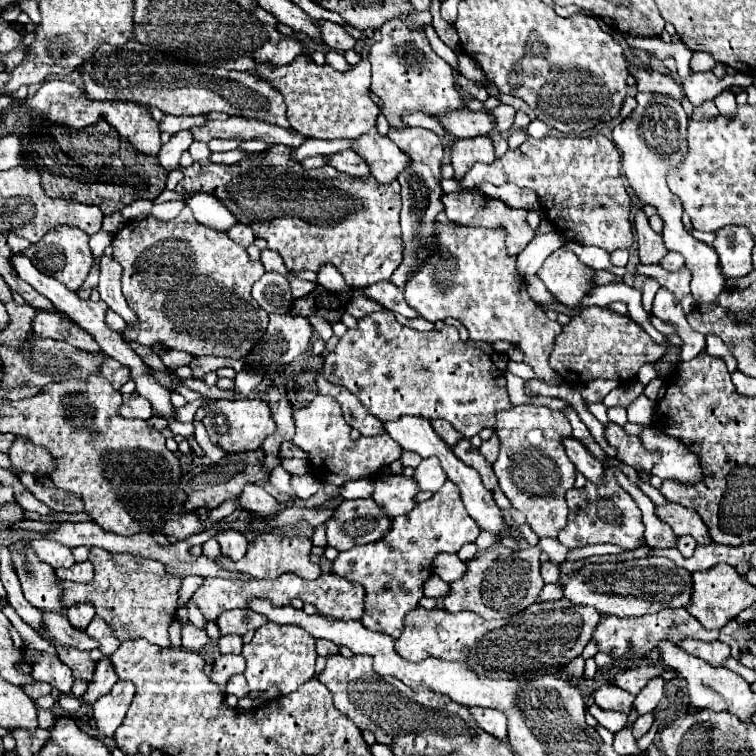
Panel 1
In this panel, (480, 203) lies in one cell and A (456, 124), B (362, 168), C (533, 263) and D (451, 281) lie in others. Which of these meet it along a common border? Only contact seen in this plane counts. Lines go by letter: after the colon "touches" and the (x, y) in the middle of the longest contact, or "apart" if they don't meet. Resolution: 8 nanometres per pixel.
A: apart
B: apart
C: touches (526, 246)
D: touches (491, 228)

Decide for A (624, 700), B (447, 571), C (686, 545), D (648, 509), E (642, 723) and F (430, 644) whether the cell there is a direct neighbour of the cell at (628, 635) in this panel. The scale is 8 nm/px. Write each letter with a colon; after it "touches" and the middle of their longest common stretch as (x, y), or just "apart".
A: apart
B: apart
C: apart
D: apart
E: apart
F: touches (595, 627)

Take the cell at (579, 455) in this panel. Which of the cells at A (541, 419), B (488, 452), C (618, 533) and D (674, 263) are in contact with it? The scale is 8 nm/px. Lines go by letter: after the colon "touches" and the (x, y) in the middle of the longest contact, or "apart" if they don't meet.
A: touches (566, 453)
B: apart
C: touches (599, 480)
D: apart

